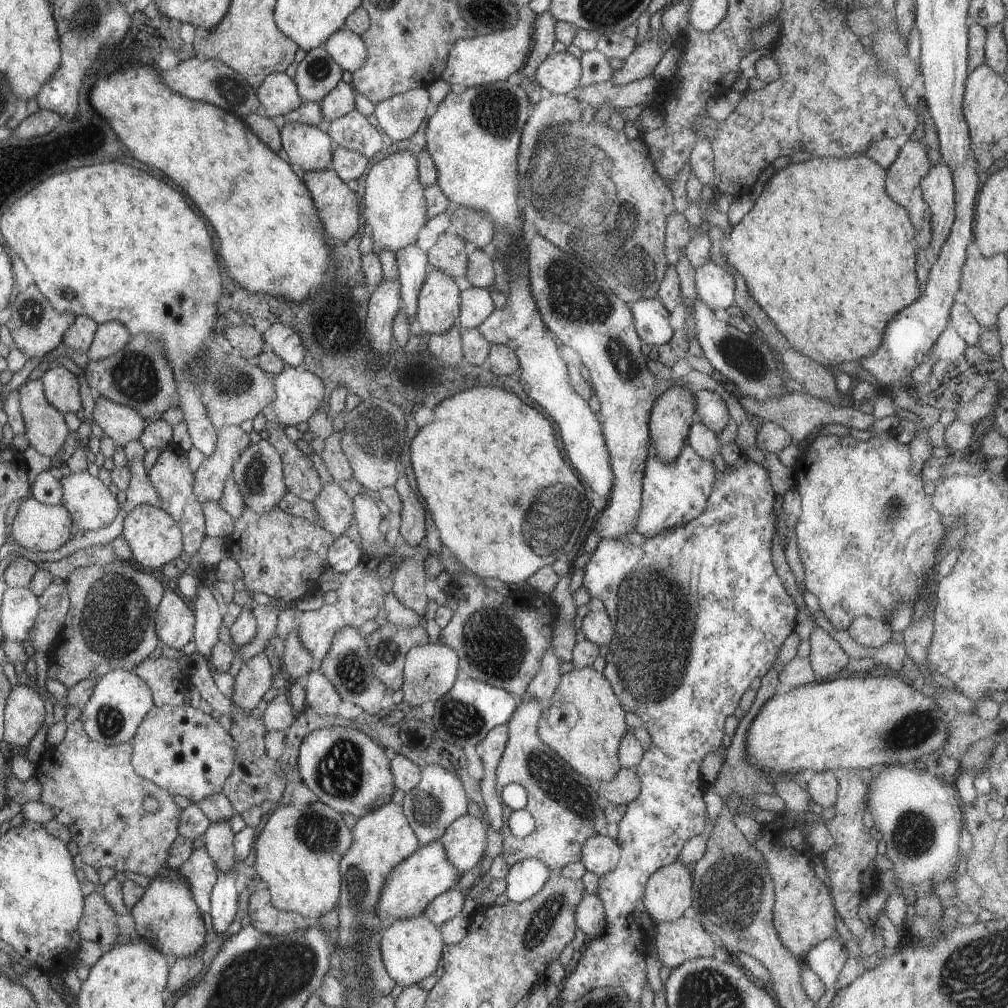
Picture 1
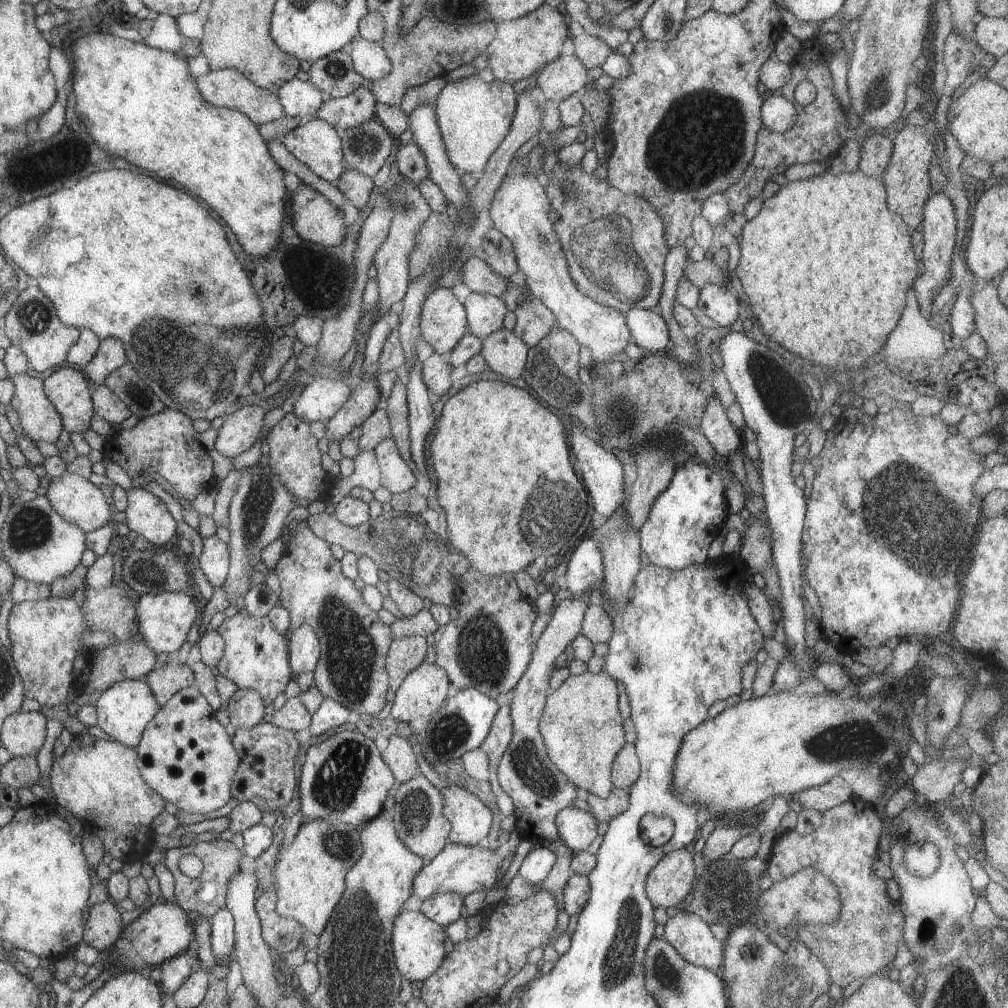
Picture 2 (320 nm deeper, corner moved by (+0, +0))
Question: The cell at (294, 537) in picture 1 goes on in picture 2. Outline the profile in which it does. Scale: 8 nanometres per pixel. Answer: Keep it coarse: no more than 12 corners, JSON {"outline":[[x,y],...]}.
{"outline":[[307,520],[277,566],[290,631],[323,650],[313,686],[350,710],[386,705],[392,627]]}

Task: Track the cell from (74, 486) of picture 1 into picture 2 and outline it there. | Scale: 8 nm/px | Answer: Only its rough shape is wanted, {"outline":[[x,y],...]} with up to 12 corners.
{"outline":[[78,474],[53,478],[46,492],[67,522],[104,527],[104,494]]}

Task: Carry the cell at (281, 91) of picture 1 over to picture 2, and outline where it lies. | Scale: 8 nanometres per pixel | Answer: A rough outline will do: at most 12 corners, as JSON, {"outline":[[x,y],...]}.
{"outline":[[294,77],[276,92],[286,115],[304,120],[323,106],[322,91]]}

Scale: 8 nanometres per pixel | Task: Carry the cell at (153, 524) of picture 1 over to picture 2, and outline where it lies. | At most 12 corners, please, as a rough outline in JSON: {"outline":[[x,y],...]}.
{"outline":[[130,488],[126,524],[163,548],[176,520],[150,490]]}

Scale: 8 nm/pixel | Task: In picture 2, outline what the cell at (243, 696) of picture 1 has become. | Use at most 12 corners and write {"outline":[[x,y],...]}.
{"outline":[[239,689],[228,700],[230,723],[254,728],[263,721],[264,700]]}

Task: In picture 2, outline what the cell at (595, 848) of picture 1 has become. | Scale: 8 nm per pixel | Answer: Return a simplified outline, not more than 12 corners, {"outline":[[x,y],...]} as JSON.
{"outline":[[566,807],[556,815],[559,837],[575,853],[597,833],[592,813]]}

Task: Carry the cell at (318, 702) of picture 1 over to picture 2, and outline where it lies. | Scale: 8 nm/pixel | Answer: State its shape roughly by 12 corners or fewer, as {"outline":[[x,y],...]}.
{"outline":[[336,700],[324,702],[311,715],[308,730],[321,736],[348,723],[350,709]]}

